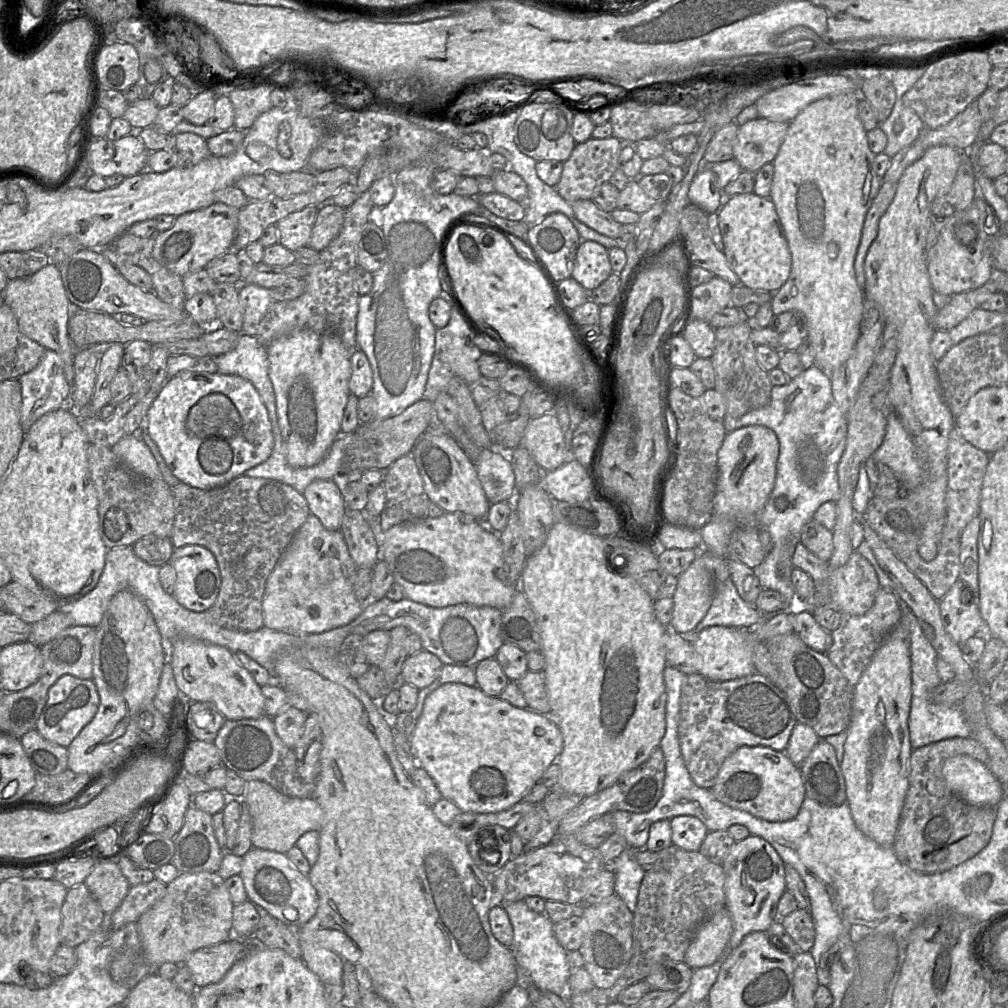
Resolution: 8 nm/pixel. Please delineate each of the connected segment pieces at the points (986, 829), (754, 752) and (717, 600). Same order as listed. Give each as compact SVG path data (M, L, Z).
M950 738L916 748L910 757L909 788L906 793L893 849L899 861L919 873L947 871L983 850L989 843L997 807L974 806L955 795L948 787L942 768L947 759L958 755L970 756L988 767L990 757L986 749L972 738Z
M741 746L722 764L710 789L720 802L771 822L784 822L797 816L805 798L800 768L779 752L765 746Z
M731 576L718 586L711 607L704 618L695 626L693 635L711 626L749 627L758 623L762 612L746 603L738 594Z

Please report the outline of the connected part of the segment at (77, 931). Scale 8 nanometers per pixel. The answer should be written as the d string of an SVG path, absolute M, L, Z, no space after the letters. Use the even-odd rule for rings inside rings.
M84 883L68 889L61 908L60 944L75 948L100 929L104 912Z

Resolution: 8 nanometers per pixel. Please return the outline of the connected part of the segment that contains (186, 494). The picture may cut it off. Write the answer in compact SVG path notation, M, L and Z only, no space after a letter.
M245 475L210 490L179 482L172 487L172 493L175 506L173 547L204 546L213 553L218 564L221 586L214 605L206 610L210 620L230 630L260 629L266 580L310 514L303 494L277 480Z

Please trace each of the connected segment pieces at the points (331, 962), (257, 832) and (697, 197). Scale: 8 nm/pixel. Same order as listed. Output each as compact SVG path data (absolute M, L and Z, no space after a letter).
M300 940L302 961L323 984L343 985L345 961L335 952Z
M260 780L247 781L245 786L245 802L252 817L252 846L286 854L297 842L300 836L308 831L318 831L323 824L323 811L315 798L297 798L282 794L270 784Z
M709 169L699 170L689 187L689 202L707 214L717 212L719 219L720 196L717 175Z

